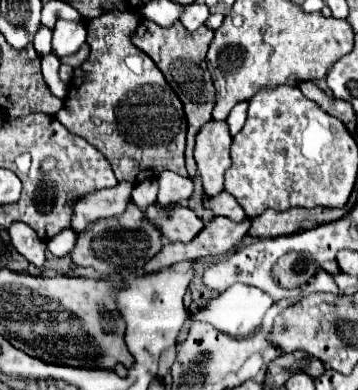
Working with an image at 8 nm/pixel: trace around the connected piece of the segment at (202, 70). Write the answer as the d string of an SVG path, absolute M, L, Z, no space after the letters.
M141 18L137 24L137 30L131 34L133 44L143 50L155 64L157 68L167 76L169 86L177 92L179 100L185 106L185 116L189 122L187 130L187 170L189 178L195 176L195 160L193 160L193 144L195 144L195 134L197 130L211 120L211 110L213 110L213 100L215 100L215 88L205 64L205 54L207 48L213 40L213 30L207 26L201 26L193 34L183 28L181 22L175 22L171 28L163 28L147 18Z

